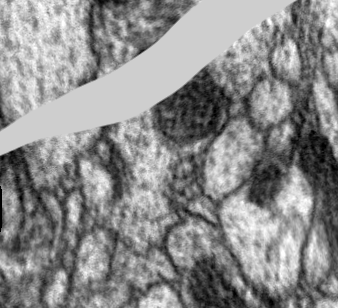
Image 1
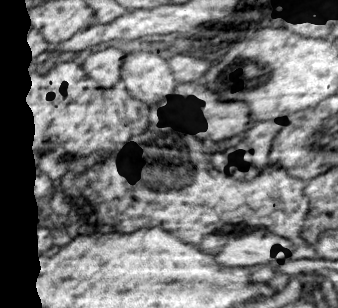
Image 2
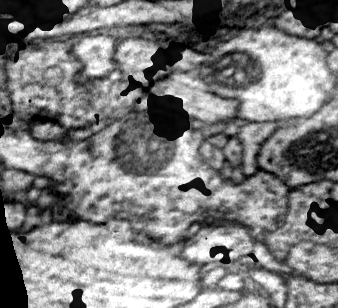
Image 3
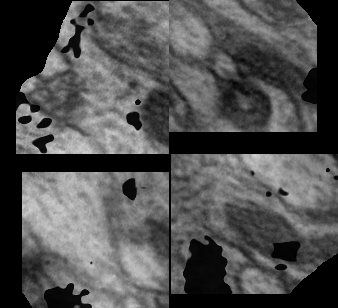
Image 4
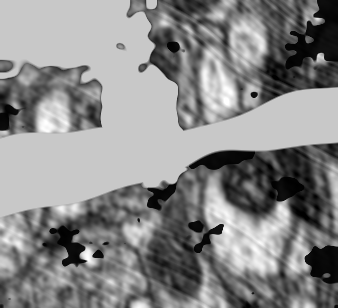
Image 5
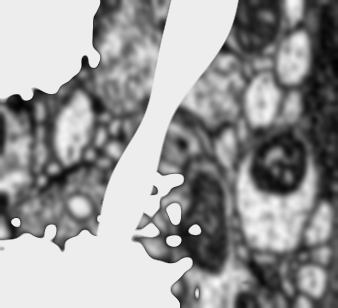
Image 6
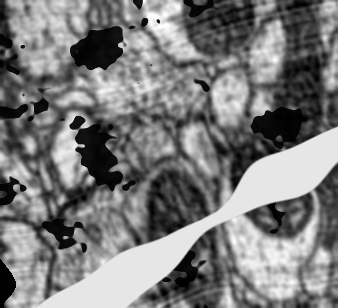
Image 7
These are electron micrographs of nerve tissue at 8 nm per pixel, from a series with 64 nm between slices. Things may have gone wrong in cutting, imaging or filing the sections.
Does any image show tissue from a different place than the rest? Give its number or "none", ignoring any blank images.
none

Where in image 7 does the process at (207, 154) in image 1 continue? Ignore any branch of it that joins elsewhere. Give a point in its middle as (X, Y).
(230, 92)

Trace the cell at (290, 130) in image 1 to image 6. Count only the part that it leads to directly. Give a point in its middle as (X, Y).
(294, 106)

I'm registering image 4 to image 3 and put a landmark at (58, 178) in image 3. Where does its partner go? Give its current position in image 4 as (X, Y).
(87, 84)

